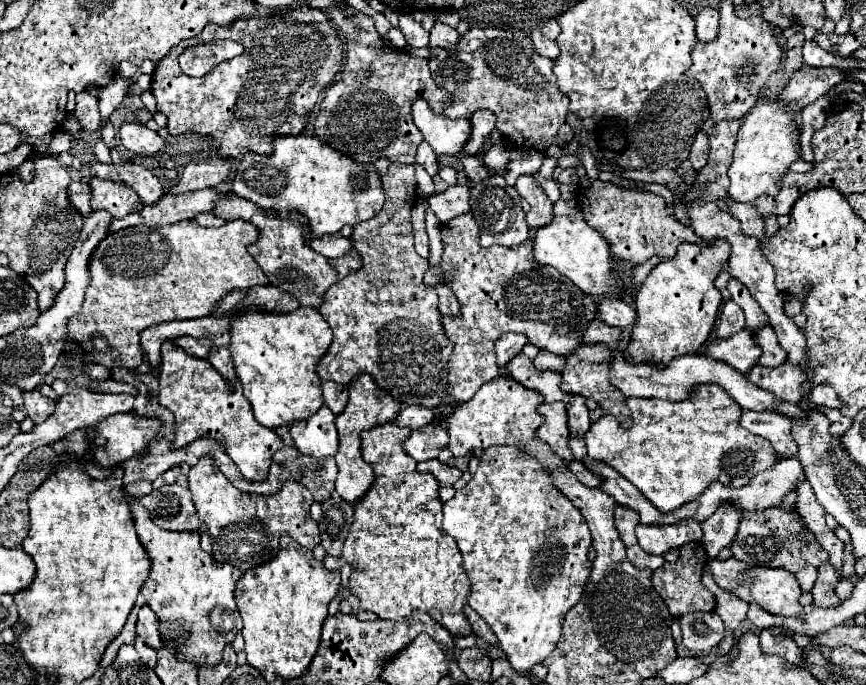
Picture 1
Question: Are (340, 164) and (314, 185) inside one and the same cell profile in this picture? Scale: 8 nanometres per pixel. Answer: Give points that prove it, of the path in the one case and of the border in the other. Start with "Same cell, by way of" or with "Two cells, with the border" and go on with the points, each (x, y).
Same cell, by way of (333, 181)

